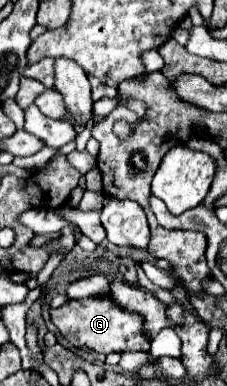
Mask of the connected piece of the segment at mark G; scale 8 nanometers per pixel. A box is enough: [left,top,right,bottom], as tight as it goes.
[50,298,150,354]

